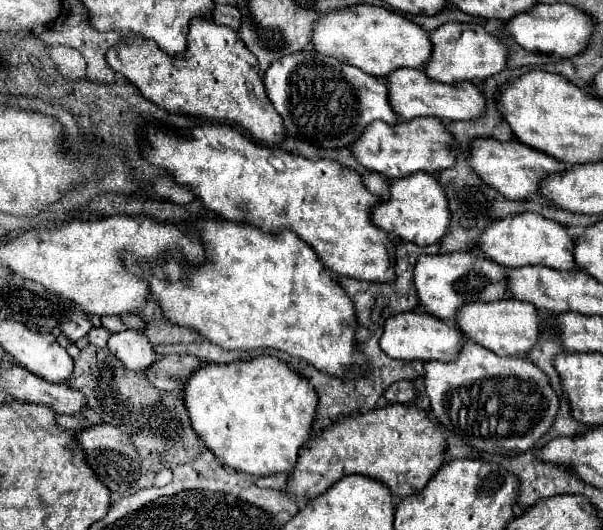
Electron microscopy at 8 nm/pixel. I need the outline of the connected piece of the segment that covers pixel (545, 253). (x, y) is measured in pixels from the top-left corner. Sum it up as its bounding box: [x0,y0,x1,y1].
[478,214,578,272]

